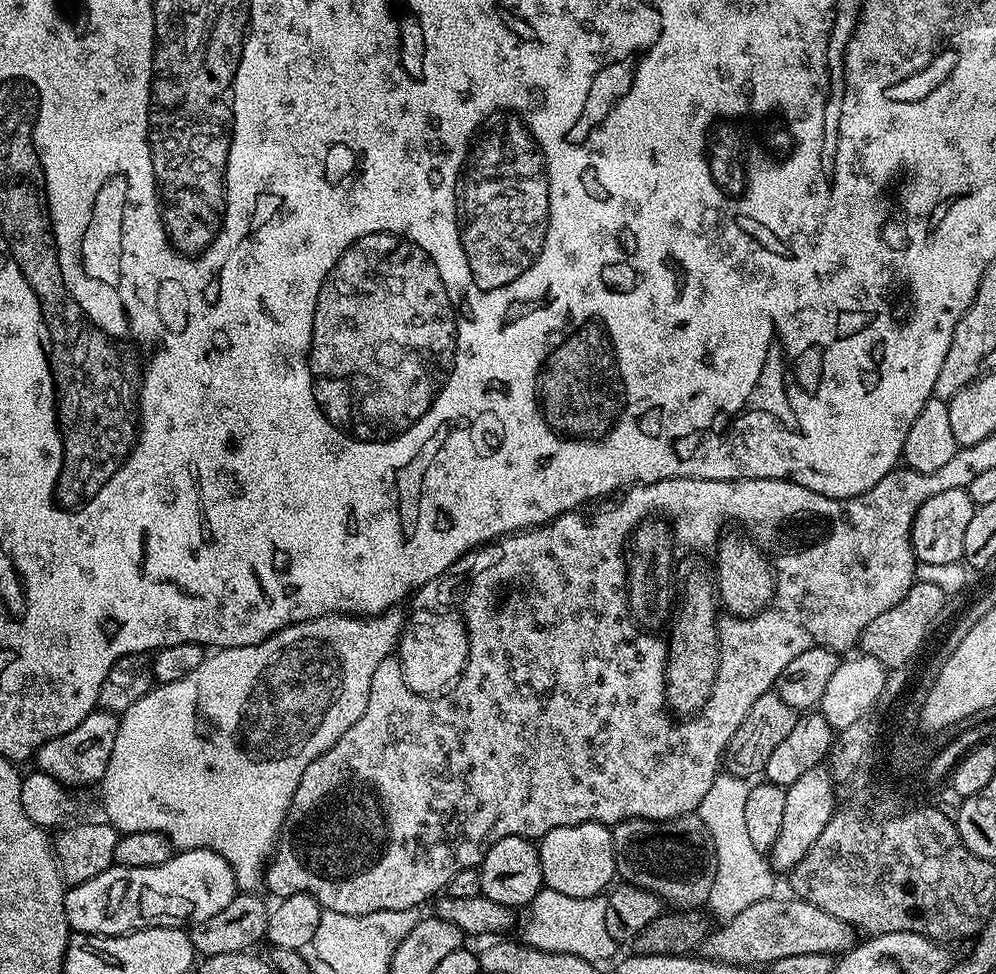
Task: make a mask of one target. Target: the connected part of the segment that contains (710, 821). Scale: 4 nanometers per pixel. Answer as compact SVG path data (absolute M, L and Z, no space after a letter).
M721 774L710 786L710 790L706 790L706 798L702 798L698 809L698 815L702 818L716 851L714 886L710 886L706 908L720 922L734 918L734 914L742 914L742 910L754 906L754 902L762 902L775 893L772 891L776 888L777 873L761 852L754 848L753 840L746 830L745 805L749 789L747 779Z

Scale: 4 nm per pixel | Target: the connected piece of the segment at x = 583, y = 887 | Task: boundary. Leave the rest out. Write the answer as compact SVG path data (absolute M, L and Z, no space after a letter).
M590 823L558 826L539 837L538 847L544 887L558 894L571 898L598 896L617 879L616 855L609 825Z

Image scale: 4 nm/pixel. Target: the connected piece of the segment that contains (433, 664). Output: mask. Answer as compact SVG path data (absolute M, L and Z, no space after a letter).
M415 609L407 617L398 641L402 677L417 695L441 693L459 679L469 654L469 636L457 615L433 609Z

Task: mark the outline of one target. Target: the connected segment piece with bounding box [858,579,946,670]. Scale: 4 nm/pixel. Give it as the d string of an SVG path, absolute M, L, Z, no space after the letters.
M917 579L908 587L906 594L890 606L890 610L882 610L878 618L874 618L864 626L864 633L860 635L859 651L865 656L873 656L876 661L884 665L885 669L903 669L907 660L916 656L916 651L924 644L928 631L936 624L936 619L944 612L946 593L934 582L922 582Z

